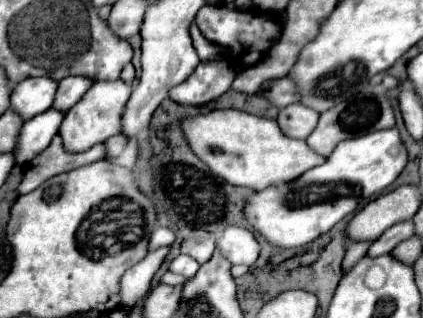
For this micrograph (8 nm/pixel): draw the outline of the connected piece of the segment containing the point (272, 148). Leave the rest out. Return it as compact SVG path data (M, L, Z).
M218 108L206 114L180 120L182 134L190 150L220 178L234 186L264 190L270 184L290 182L304 170L324 162L324 156L312 152L304 140L292 140L282 134L276 120L260 118L234 108Z

